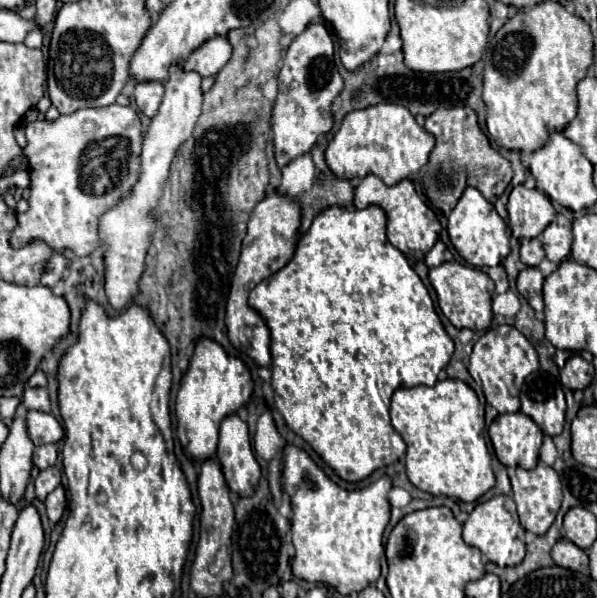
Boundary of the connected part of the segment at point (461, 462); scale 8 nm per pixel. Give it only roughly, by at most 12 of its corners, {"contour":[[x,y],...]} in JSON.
{"contour":[[460,379],[398,389],[392,427],[422,491],[494,485],[478,395]]}

